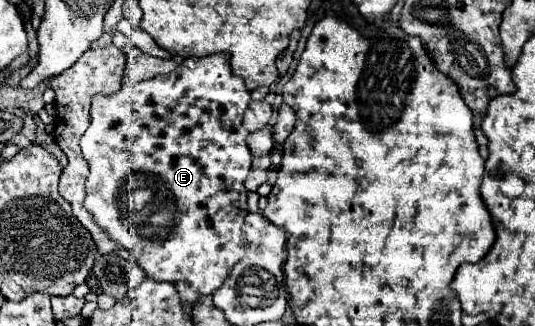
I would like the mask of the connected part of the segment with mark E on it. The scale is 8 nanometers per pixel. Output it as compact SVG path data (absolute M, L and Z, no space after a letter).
M213 53L201 59L185 59L175 71L167 75L153 77L149 81L141 81L137 85L123 85L115 95L95 95L91 99L91 125L83 133L81 151L89 163L89 177L87 177L87 197L85 207L93 213L95 221L109 233L113 241L117 241L121 247L125 247L135 261L141 265L141 269L147 273L147 277L155 281L187 281L199 295L211 295L215 289L223 285L227 275L231 273L231 267L243 257L243 217L247 211L247 189L243 185L249 169L251 169L251 151L247 151L247 135L249 131L241 125L243 113L251 103L251 95L237 75L231 73L229 67L229 55L227 53Z

